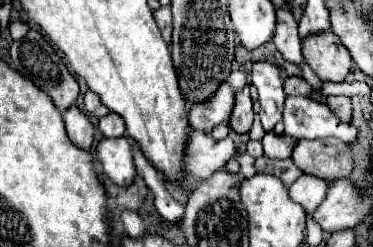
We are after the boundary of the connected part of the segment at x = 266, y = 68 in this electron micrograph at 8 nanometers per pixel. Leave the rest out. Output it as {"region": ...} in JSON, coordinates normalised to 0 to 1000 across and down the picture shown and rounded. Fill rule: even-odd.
{"region":[[[689,247],[673,279],[673,336],[689,352],[694,377],[694,482],[710,530],[727,530],[743,490],[753,490],[759,457],[759,328],[748,279],[721,247]]]}

